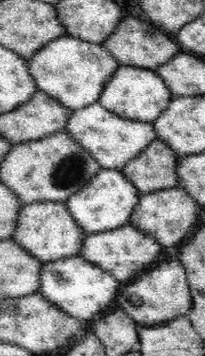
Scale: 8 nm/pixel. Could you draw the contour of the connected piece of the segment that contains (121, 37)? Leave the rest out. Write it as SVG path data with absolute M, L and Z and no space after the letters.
M132 16L121 18L116 30L113 30L113 33L107 36L102 45L119 64L153 71L157 67L165 65L167 61L171 61L173 55L183 52L180 44L173 40L171 34L165 33L152 23L144 22Z

